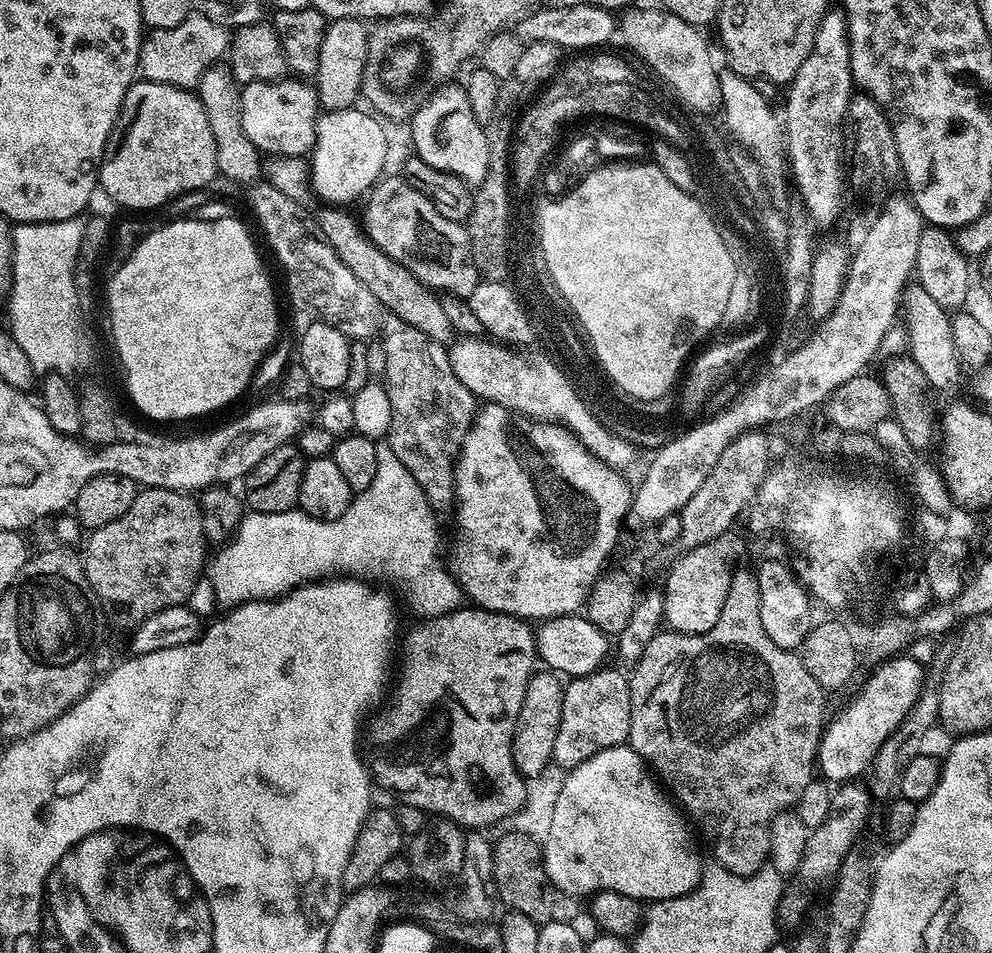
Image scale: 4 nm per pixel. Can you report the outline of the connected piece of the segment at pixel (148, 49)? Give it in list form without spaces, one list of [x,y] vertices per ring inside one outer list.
[[[189,14],[173,28],[153,28],[140,45],[138,72],[155,84],[173,84],[176,88],[195,89],[202,74],[227,53],[229,33],[222,26],[210,22],[203,14]]]

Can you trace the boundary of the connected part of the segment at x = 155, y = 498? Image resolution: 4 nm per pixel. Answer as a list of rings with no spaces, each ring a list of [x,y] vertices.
[[[144,488],[137,491],[134,502],[130,506],[130,510],[126,510],[126,514],[122,514],[122,518],[118,518],[114,522],[110,522],[106,526],[95,529],[91,533],[92,536],[88,540],[88,545],[82,551],[82,559],[84,569],[86,570],[86,578],[90,582],[90,586],[94,589],[97,596],[100,597],[103,607],[106,609],[107,615],[120,628],[131,629],[133,626],[142,623],[146,618],[150,618],[154,614],[158,614],[158,610],[166,610],[173,608],[175,604],[184,604],[188,597],[191,596],[194,586],[202,578],[203,570],[206,568],[206,556],[204,560],[204,548],[206,549],[206,541],[204,538],[204,526],[202,524],[203,512],[200,510],[197,497],[187,492],[176,492],[172,488]]]

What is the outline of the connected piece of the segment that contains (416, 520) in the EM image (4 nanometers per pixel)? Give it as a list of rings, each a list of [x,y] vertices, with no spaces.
[[[377,443],[378,450],[378,470],[374,474],[374,482],[370,482],[370,486],[366,486],[366,490],[355,493],[352,498],[352,505],[346,510],[346,514],[342,514],[342,518],[337,520],[319,520],[313,516],[299,510],[291,510],[282,513],[262,513],[249,511],[244,519],[240,522],[240,527],[236,529],[236,535],[219,549],[220,552],[216,557],[210,560],[210,579],[214,586],[214,594],[216,595],[217,605],[221,609],[231,610],[241,608],[244,604],[249,604],[255,600],[274,600],[296,588],[302,588],[305,584],[313,582],[325,582],[333,578],[363,578],[368,582],[377,582],[381,580],[384,584],[389,584],[392,588],[404,592],[404,604],[413,612],[414,615],[420,616],[416,618],[431,618],[434,616],[444,616],[447,612],[454,612],[462,604],[462,593],[460,583],[452,576],[451,571],[446,567],[445,561],[440,560],[440,532],[436,529],[436,516],[431,504],[429,504],[426,494],[422,490],[422,486],[418,486],[418,482],[414,482],[414,474],[410,474],[410,470],[406,470],[406,466],[402,466],[402,462],[398,462],[398,454],[394,454],[394,450],[388,443]]]

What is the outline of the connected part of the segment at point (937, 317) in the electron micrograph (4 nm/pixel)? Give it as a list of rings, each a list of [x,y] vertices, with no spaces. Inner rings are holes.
[[[909,283],[902,297],[901,311],[902,322],[906,324],[908,336],[908,354],[914,358],[925,374],[929,387],[935,391],[950,390],[960,378],[959,356],[953,342],[951,317],[947,309],[930,297],[924,288],[917,283]]]

